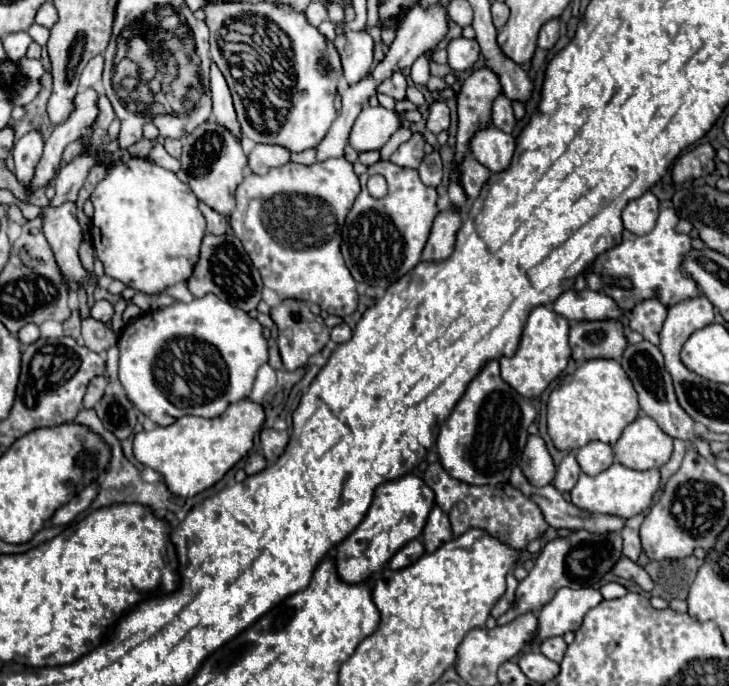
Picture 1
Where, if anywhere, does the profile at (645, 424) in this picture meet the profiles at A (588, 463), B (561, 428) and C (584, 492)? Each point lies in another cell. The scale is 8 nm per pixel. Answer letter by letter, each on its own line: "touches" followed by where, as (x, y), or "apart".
A: touches (613, 454)
B: touches (625, 427)
C: touches (635, 469)

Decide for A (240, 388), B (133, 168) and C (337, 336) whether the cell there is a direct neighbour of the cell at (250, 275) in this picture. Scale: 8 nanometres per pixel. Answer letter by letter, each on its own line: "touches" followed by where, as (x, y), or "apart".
A: touches (226, 301)
B: touches (198, 256)
C: apart

